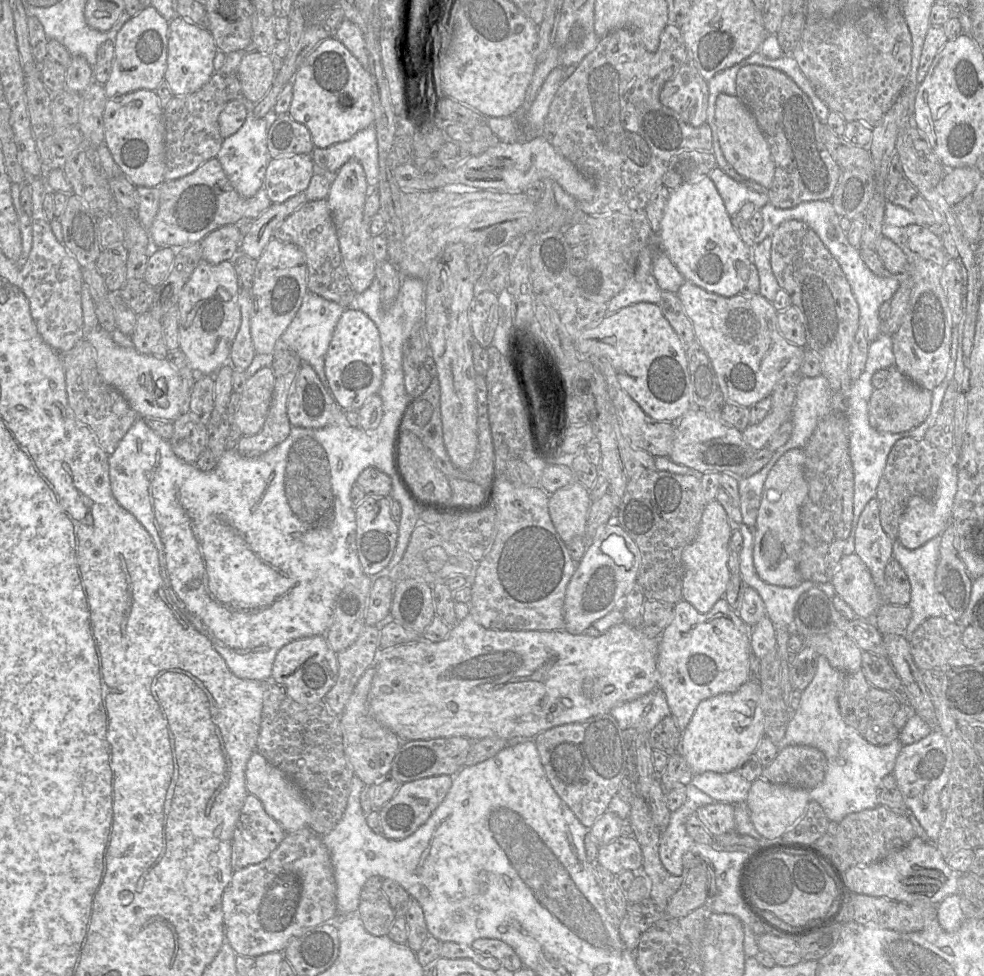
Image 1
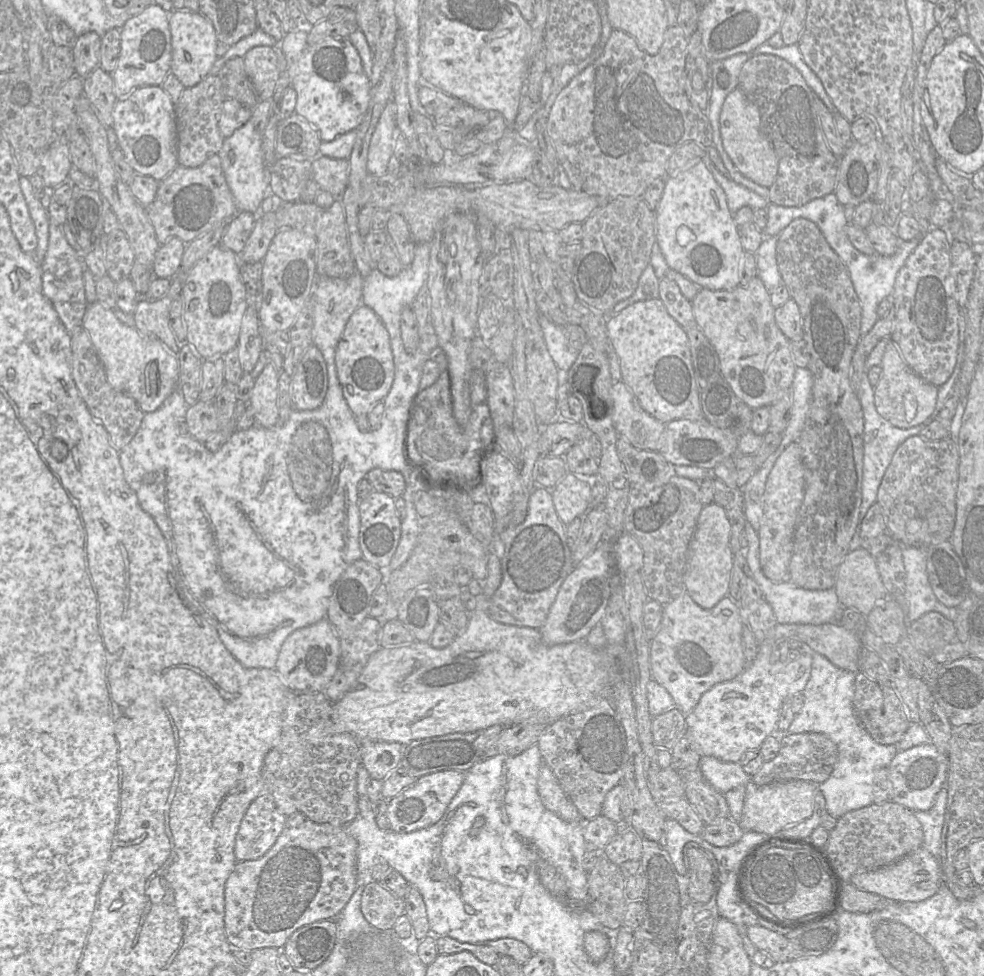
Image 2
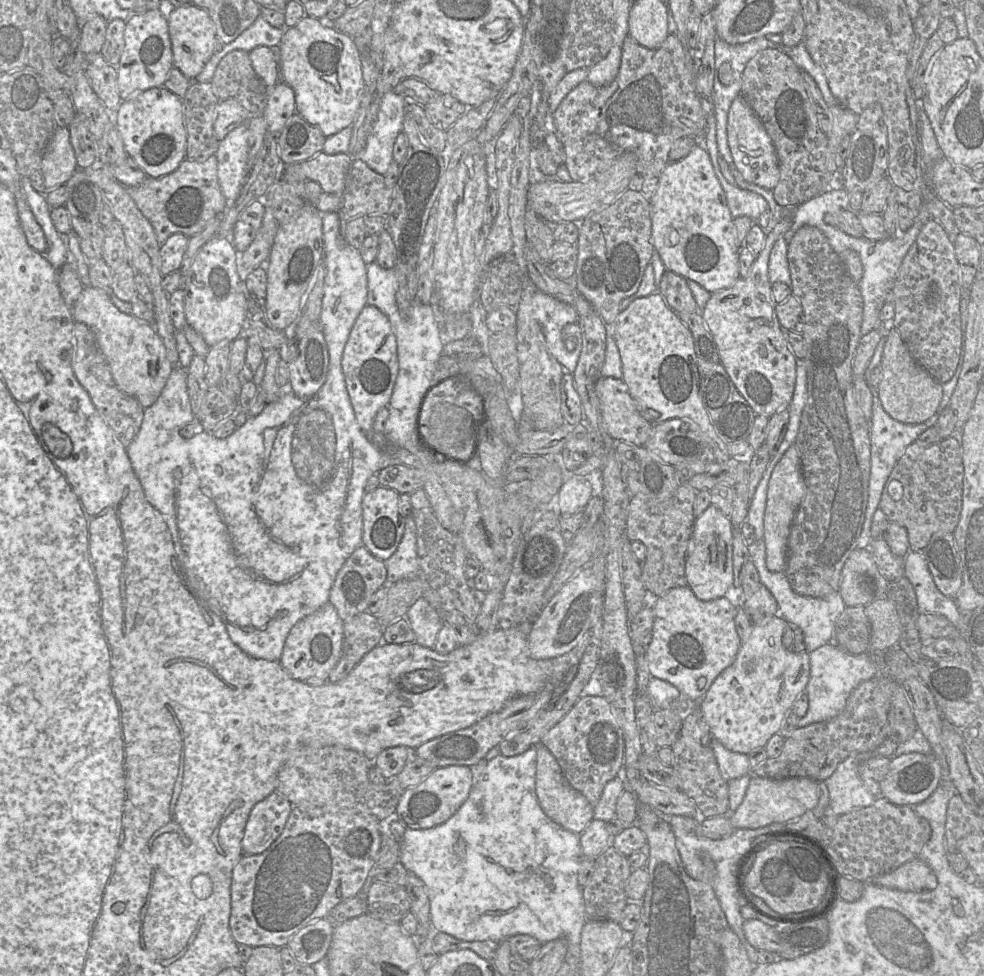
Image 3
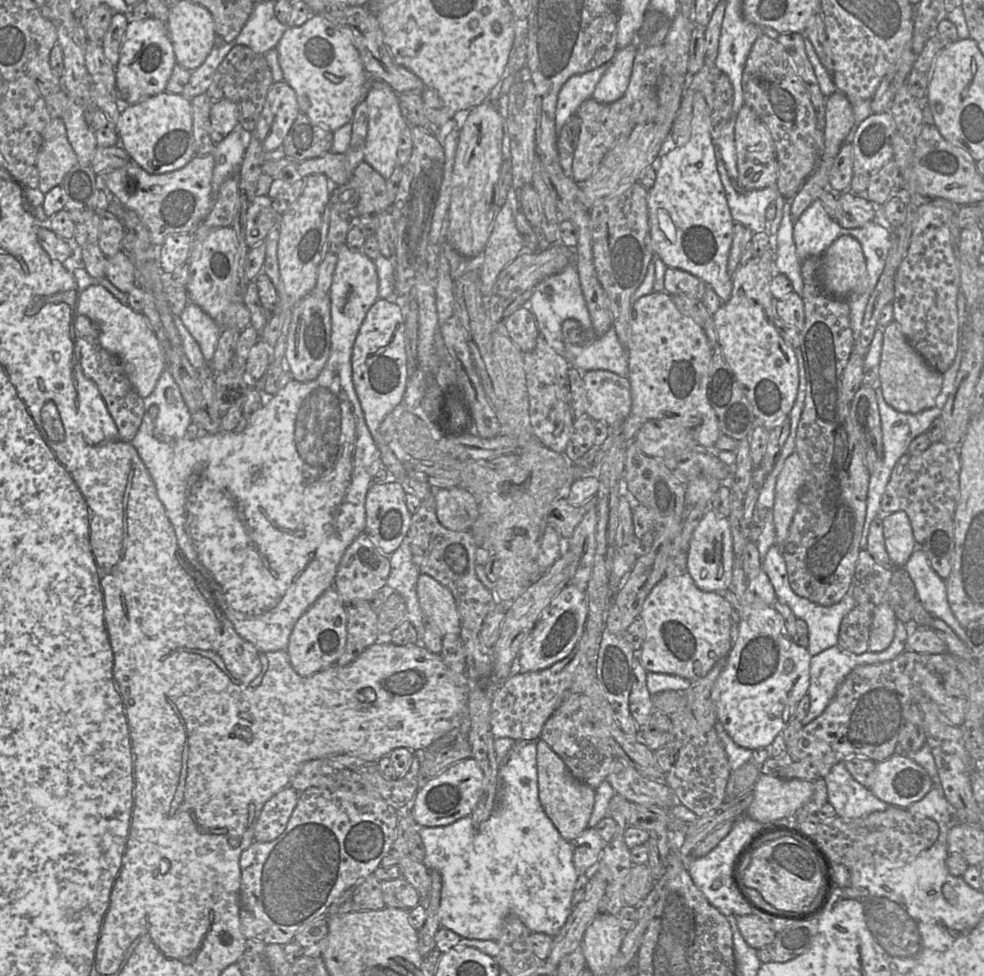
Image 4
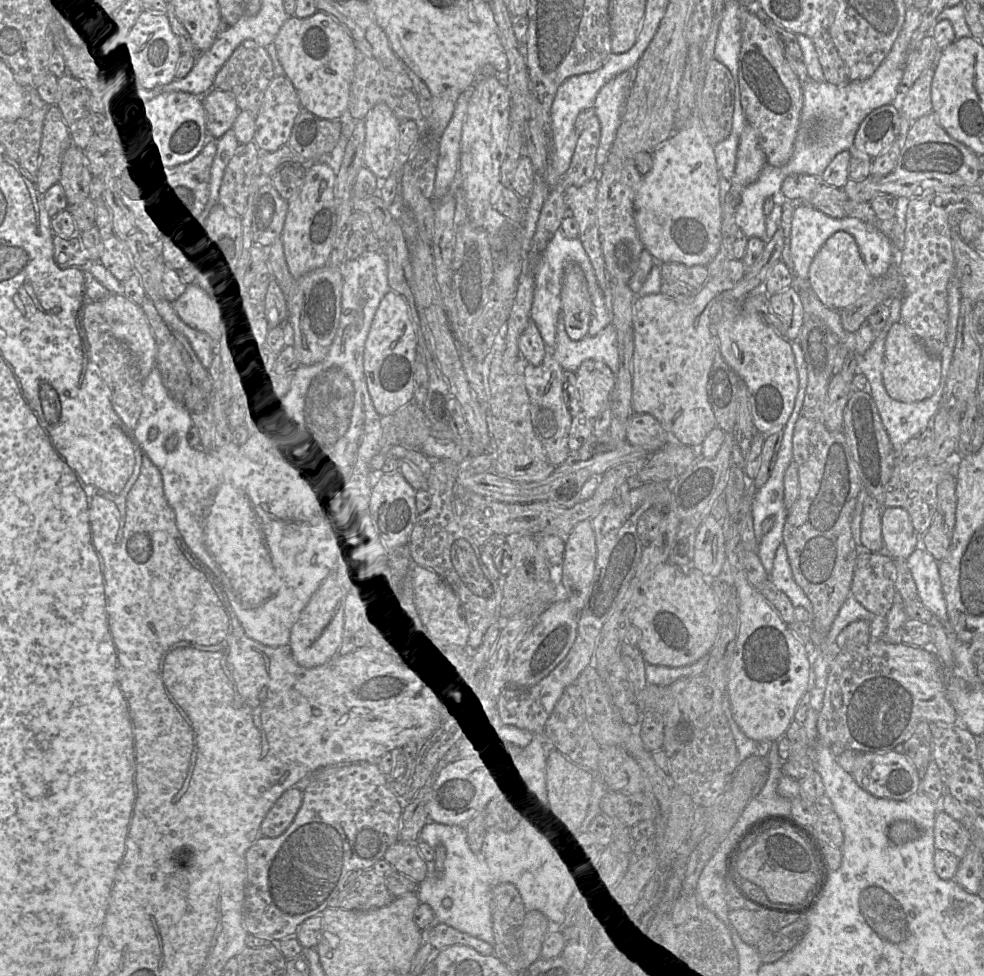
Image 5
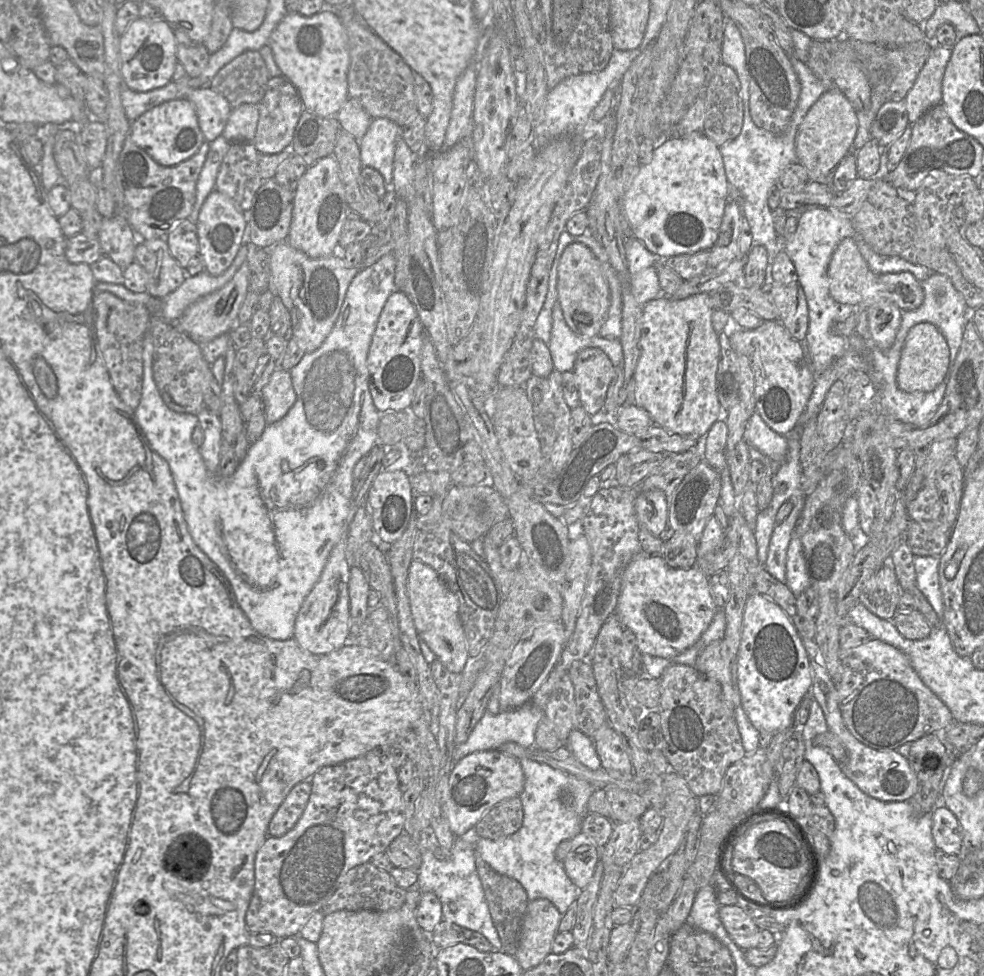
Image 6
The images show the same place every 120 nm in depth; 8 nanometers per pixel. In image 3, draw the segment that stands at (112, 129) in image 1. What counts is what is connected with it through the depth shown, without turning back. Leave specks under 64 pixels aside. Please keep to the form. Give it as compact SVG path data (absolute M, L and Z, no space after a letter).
M164 86L136 93L122 100L116 111L116 125L124 148L148 177L159 178L178 168L186 159L187 132L182 99Z

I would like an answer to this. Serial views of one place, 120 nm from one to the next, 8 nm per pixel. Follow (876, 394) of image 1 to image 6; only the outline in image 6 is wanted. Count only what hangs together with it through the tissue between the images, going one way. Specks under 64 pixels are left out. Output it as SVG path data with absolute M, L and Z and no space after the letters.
M921 322L907 333L897 369L897 385L908 393L930 392L944 379L949 364L949 349L940 331L931 323Z

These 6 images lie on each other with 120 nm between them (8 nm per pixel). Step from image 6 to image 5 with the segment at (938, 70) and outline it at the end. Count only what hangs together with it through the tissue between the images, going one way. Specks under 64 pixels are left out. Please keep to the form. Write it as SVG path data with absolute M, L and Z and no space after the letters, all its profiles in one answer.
M935 66L925 69L906 94L897 94L892 103L912 120L932 112L931 86Z

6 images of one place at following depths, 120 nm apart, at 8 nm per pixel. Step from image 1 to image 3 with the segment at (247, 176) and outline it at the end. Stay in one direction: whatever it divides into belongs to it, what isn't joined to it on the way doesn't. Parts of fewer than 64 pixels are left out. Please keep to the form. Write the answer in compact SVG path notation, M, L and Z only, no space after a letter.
M244 123L230 131L215 153L221 191L228 203L234 203L246 181L248 172L248 125Z

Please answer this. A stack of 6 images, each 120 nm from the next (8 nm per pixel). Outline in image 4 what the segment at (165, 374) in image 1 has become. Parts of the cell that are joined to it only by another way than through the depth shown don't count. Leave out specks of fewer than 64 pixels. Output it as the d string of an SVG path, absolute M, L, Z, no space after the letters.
M100 283L79 292L77 313L88 317L97 326L101 345L121 360L135 391L142 399L147 398L155 389L166 363L157 336L144 315L119 302Z

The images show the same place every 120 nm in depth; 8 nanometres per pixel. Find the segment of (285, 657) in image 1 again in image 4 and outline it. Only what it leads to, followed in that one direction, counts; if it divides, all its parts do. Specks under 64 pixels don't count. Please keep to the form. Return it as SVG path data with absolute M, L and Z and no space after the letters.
M331 587L326 590L296 621L287 645L287 655L293 670L309 677L336 665L347 639L347 612L339 594Z

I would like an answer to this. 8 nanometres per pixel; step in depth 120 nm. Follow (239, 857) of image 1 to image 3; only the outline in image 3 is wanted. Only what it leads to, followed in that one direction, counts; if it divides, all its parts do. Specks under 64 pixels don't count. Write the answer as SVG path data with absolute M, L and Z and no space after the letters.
M276 790L250 810L243 830L243 854L261 854L281 835L292 804Z

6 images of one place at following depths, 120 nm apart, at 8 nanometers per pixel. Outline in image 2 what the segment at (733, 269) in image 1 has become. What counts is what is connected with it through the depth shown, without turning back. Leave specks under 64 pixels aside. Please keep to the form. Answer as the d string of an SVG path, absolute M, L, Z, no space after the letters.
M704 162L680 171L676 176L665 177L665 188L655 210L656 242L669 268L681 273L700 288L732 290L739 285L742 247L734 215L727 205L724 190L714 179Z

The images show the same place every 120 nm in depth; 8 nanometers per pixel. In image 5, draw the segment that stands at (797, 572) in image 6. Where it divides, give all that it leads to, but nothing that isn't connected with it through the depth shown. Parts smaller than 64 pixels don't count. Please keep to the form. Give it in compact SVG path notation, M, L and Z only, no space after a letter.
M782 543L775 554L773 569L769 579L791 600L793 607L803 607L813 619L813 606L810 599L795 582L785 545Z

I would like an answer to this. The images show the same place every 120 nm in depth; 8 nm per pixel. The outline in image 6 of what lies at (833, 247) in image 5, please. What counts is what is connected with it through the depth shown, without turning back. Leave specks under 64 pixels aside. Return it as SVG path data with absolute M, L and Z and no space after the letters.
M844 238L834 250L828 265L829 292L838 303L870 307L878 302L890 302L902 312L918 308L924 299L921 283L910 272L879 274L873 272L863 256L856 242Z

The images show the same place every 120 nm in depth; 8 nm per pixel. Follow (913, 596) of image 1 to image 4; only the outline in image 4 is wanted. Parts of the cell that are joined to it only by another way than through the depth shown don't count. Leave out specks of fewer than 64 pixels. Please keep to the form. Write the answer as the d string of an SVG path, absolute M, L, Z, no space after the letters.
M917 547L903 569L906 570L914 583L916 597L922 607L933 617L944 621L966 643L966 628L958 622L951 611L945 581L929 565L924 551Z

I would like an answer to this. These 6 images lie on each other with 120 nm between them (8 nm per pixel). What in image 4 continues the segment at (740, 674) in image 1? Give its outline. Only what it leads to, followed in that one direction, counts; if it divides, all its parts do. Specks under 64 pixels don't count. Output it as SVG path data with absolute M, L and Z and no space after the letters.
M688 572L680 576L664 576L650 591L648 596L646 597L639 617L643 620L646 636L644 642L641 647L641 664L645 668L647 672L657 672L657 673L667 673L672 675L677 675L683 678L690 680L691 682L695 682L699 677L704 677L712 667L720 660L726 659L729 654L732 646L734 644L734 627L731 619L731 605L727 600L724 599L718 592L706 592L697 587L692 577Z

